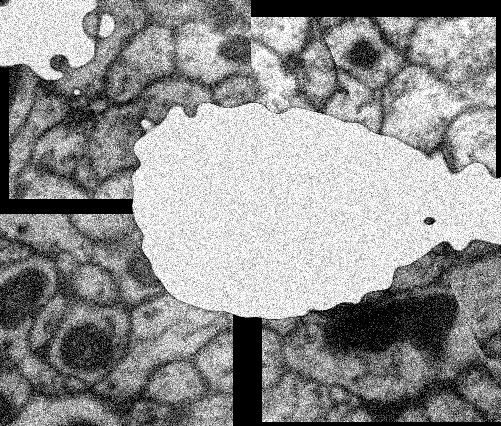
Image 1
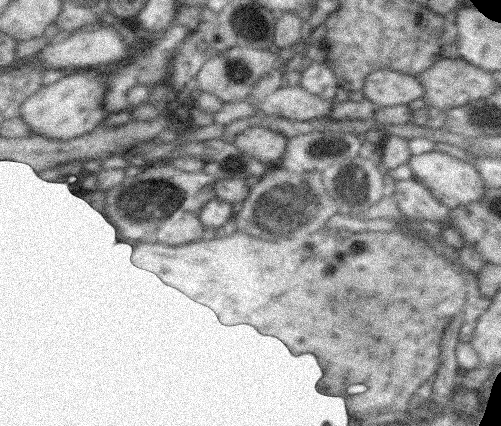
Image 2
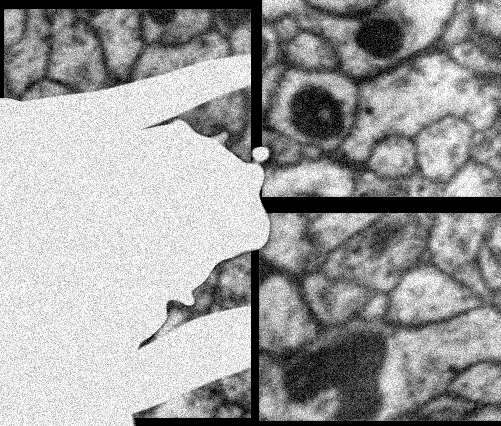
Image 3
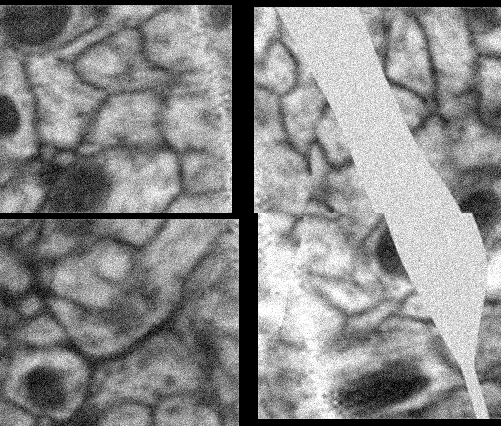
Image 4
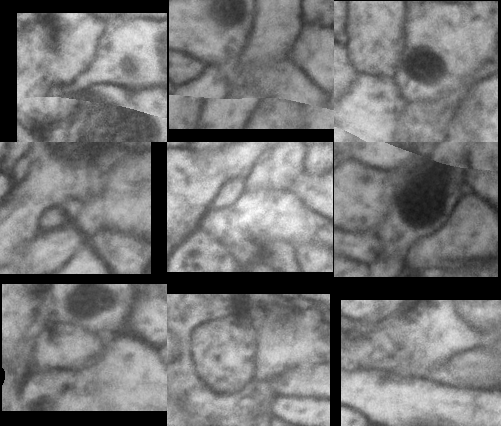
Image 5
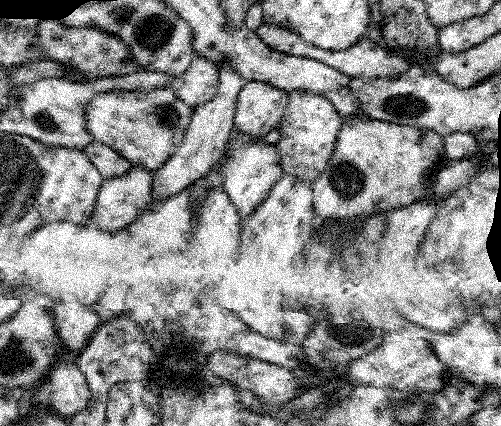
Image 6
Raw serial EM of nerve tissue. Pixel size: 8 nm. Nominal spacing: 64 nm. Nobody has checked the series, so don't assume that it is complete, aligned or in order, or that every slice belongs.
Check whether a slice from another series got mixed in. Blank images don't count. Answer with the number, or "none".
2

